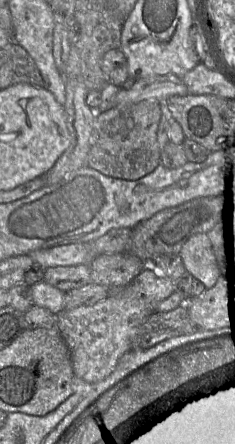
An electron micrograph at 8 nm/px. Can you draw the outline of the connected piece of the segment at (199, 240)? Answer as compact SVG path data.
M207 233L191 236L182 246L179 256L187 274L197 278L206 288L212 287L219 278L212 243Z

